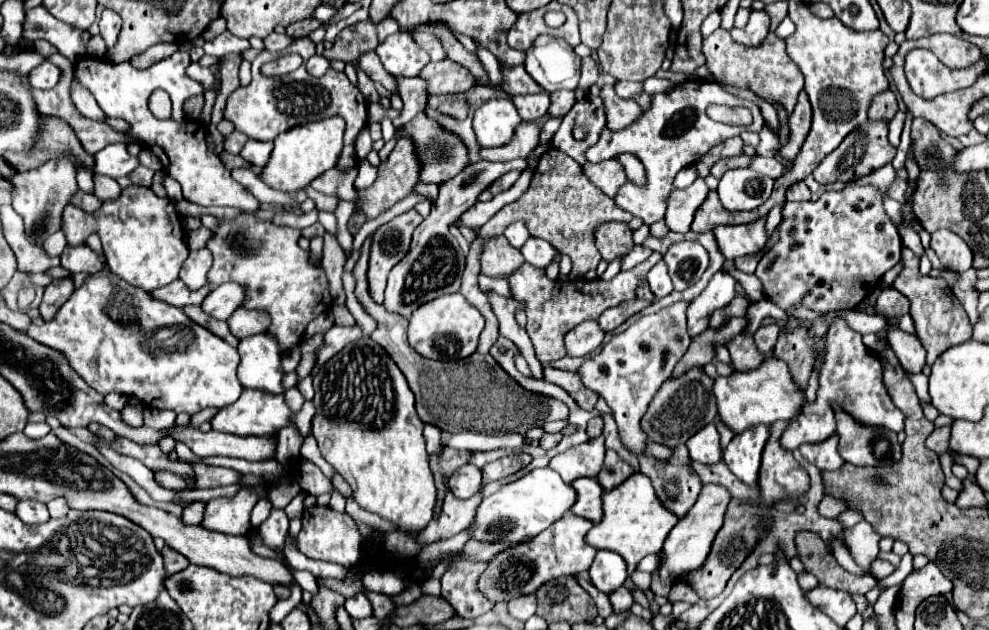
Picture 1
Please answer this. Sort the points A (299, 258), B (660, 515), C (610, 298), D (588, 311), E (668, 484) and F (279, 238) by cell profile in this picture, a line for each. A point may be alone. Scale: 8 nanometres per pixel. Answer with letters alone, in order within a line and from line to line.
A F
B
C D
E

